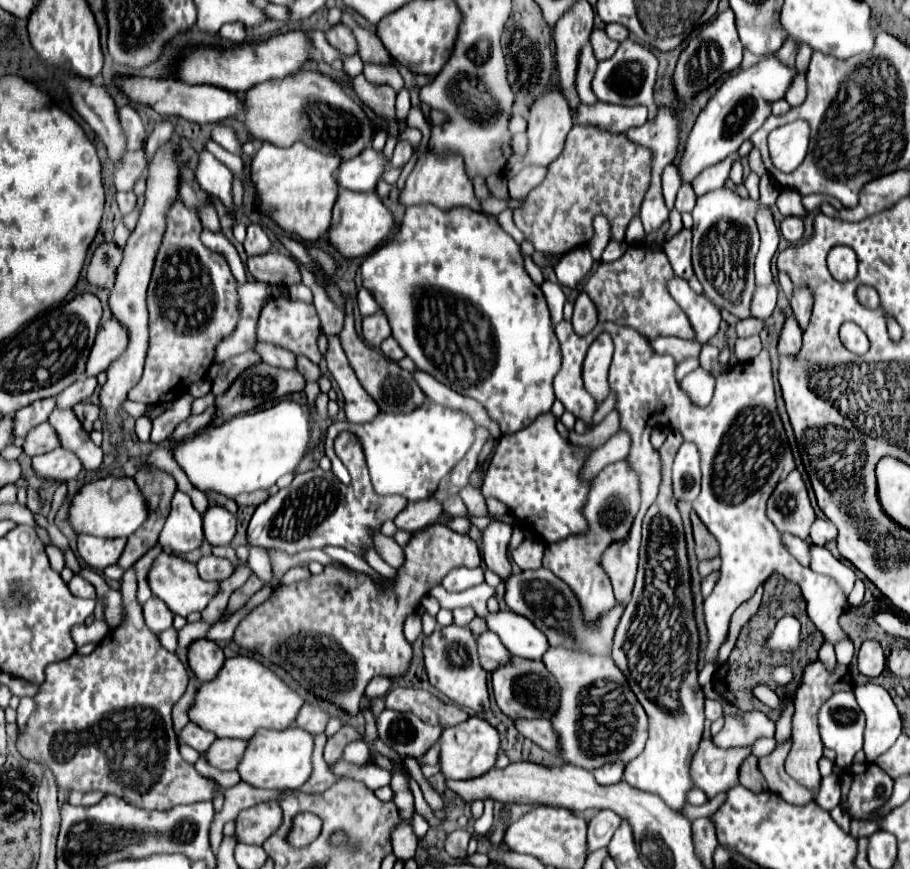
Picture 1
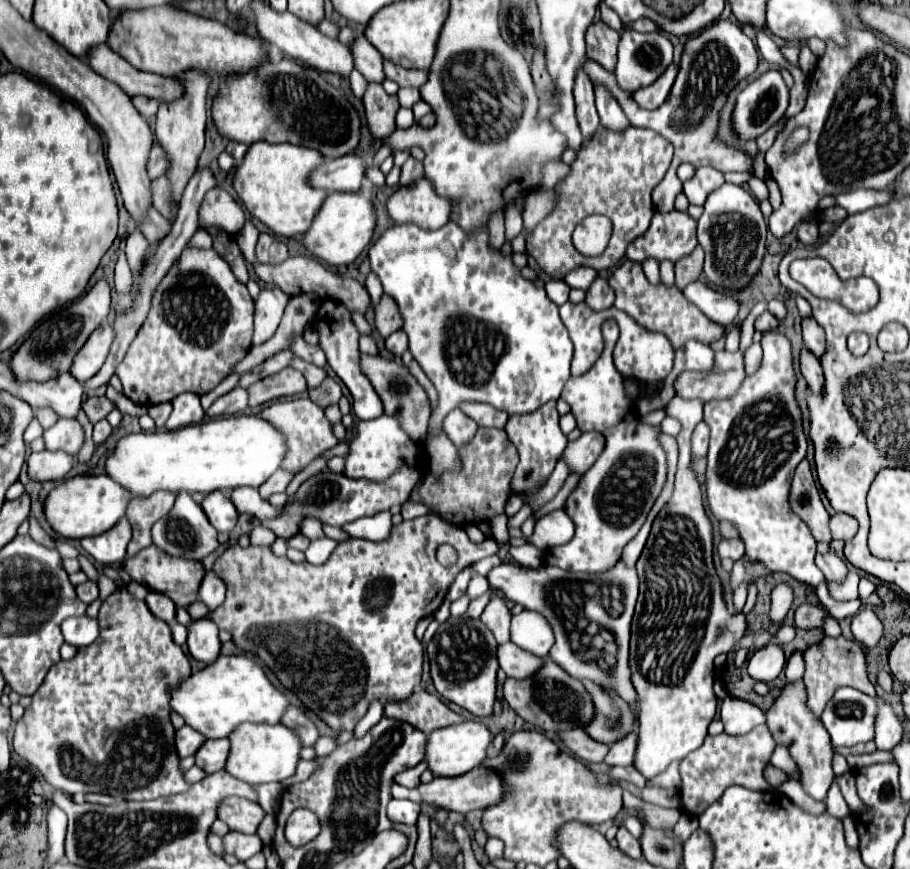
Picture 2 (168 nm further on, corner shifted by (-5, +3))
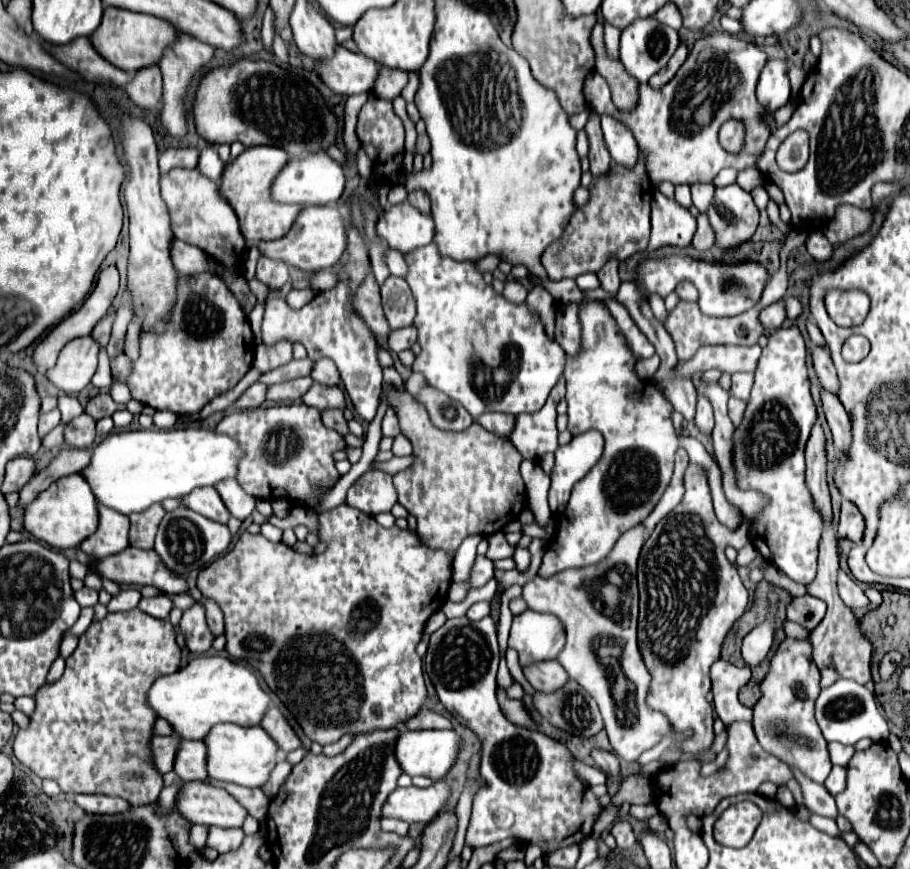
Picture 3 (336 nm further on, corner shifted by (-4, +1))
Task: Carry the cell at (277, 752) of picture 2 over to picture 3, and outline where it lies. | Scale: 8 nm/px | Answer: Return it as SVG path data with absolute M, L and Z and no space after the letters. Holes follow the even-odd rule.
M219 723L205 735L203 743L207 747L207 775L215 781L243 787L261 787L277 763L279 749L259 725L237 727L231 723Z

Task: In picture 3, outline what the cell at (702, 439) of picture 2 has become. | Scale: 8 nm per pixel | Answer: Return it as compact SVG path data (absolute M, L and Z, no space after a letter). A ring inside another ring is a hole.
M705 395L697 397L697 415L695 415L695 423L703 433L711 433L713 429L713 407L709 403L709 399Z

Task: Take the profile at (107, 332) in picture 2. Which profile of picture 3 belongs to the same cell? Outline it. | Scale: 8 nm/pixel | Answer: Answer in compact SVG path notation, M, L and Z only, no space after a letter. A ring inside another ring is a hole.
M89 335L69 341L61 349L57 363L45 371L47 381L65 393L79 393L91 383L97 369L97 353L99 345Z

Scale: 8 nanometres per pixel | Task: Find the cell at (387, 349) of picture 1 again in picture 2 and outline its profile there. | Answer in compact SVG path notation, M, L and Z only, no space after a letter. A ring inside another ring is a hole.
M402 329L394 331L390 337L386 337L386 349L392 353L392 355L402 355L406 349L408 349L408 337Z

